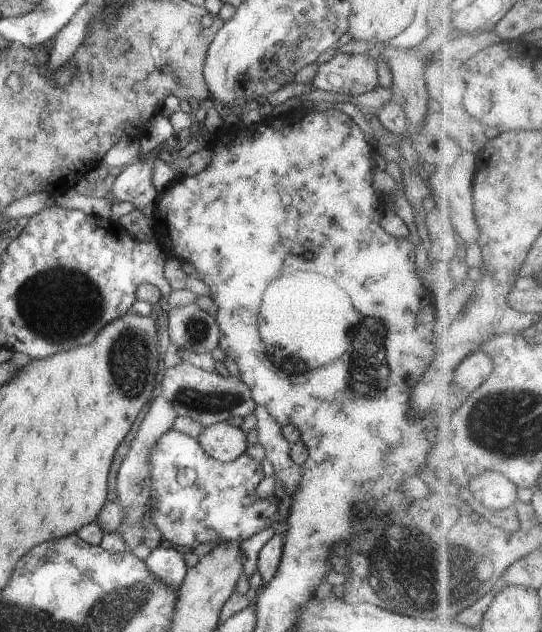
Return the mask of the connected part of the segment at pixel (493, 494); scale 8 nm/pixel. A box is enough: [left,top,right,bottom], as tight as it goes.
[472,471,521,511]

